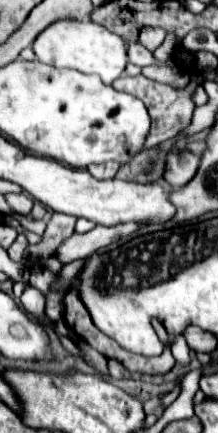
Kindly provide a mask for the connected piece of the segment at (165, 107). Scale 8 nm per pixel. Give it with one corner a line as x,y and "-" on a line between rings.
140,74
140,76
134,76
134,78
128,78
128,76
118,78
118,80
112,82
112,86
114,86
116,90
122,90
122,92
126,92
126,94
132,94
132,96
136,96
136,98
140,98
140,100
144,102
144,106
146,106
146,110
148,110
148,114
150,114
150,120
152,120
152,124
150,124
150,134
146,136
146,146
144,146
144,150
146,150
146,148
154,148
154,146
158,146
158,144
162,144
162,142
166,142
166,140
172,140
172,138
178,136
178,132
184,130
184,128
190,124
190,120
192,120
192,112
194,112
196,106
194,106
194,102
192,102
190,94
192,94
192,90
198,86
196,80
192,80
192,86
188,86
186,90
174,90
172,86
158,84
158,82
148,80
148,78
144,78
144,76

